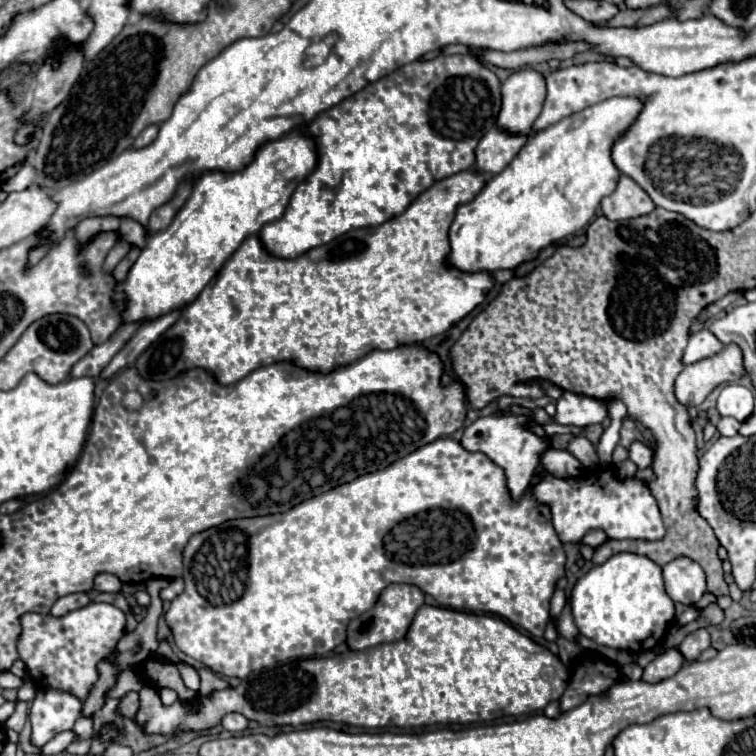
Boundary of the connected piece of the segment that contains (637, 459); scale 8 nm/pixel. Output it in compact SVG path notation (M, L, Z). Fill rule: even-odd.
M635 439L635 441L631 441L631 447L629 447L629 459L631 459L637 467L647 467L647 465L651 465L653 451L649 449L647 443Z

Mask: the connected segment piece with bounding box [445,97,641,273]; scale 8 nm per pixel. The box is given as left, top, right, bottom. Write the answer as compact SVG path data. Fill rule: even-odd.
M611 97L565 117L543 131L527 135L527 143L515 159L501 173L493 175L469 203L459 205L449 229L451 251L445 263L463 273L515 269L525 261L533 261L545 247L587 227L593 221L601 199L611 195L617 187L621 173L611 159L611 145L635 121L639 109L641 103L633 97Z

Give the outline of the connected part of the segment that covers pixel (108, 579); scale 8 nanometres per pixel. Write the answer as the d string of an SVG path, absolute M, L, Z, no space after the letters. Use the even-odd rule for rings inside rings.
M99 573L97 577L95 577L95 589L97 591L107 591L107 593L119 593L121 591L121 581L115 577L115 575L111 575L111 573Z

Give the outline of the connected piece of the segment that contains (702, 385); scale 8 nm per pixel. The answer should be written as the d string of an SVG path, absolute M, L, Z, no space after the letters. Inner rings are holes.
M725 345L717 355L685 365L675 381L675 397L685 407L699 407L715 387L739 381L743 373L741 349L737 345Z

